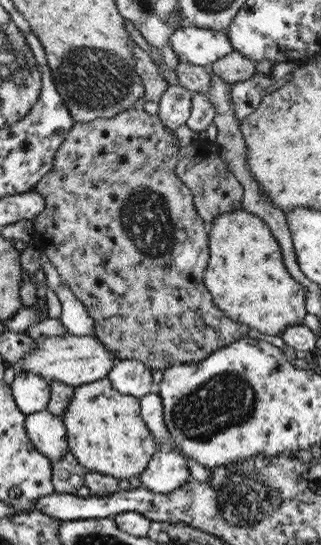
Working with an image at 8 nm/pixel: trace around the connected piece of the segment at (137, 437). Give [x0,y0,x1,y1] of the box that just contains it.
[61,378,158,485]

